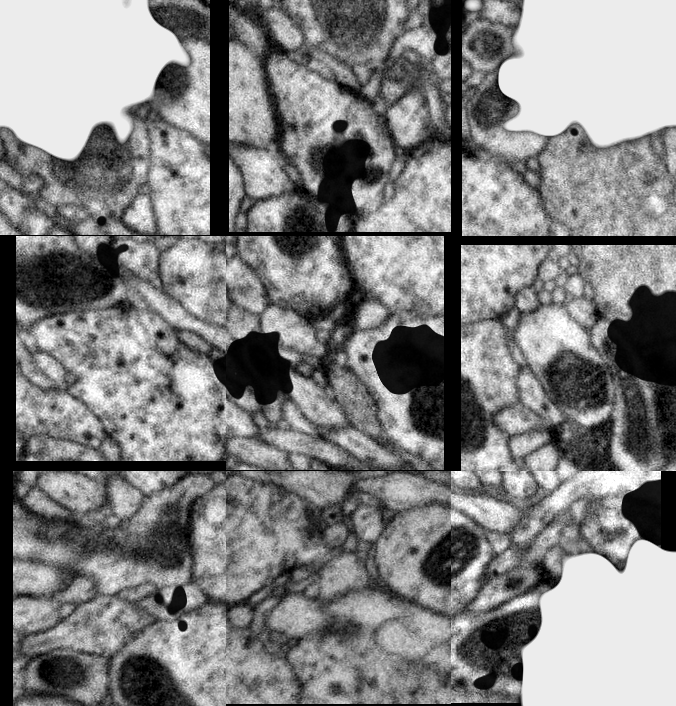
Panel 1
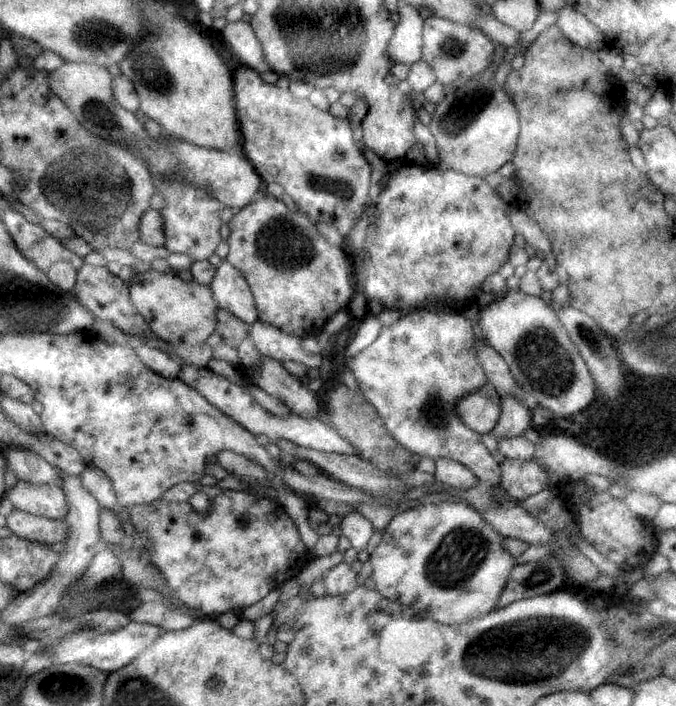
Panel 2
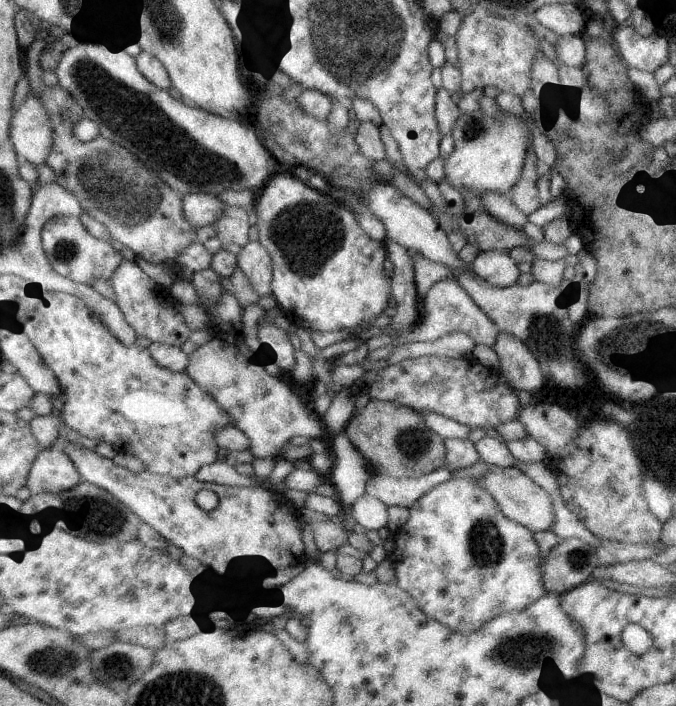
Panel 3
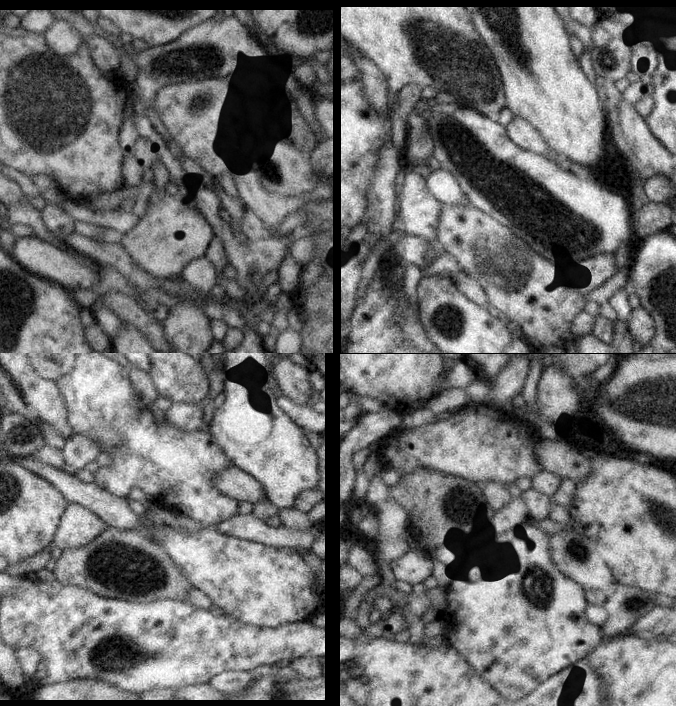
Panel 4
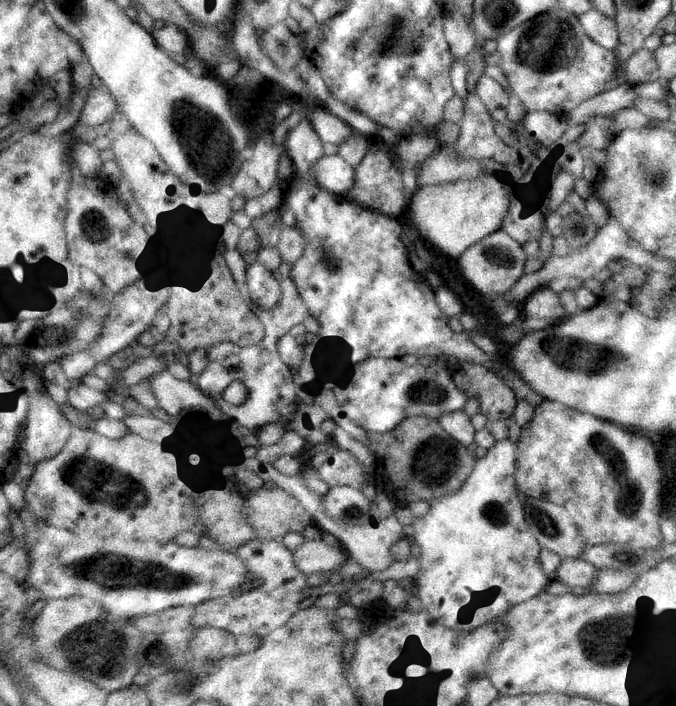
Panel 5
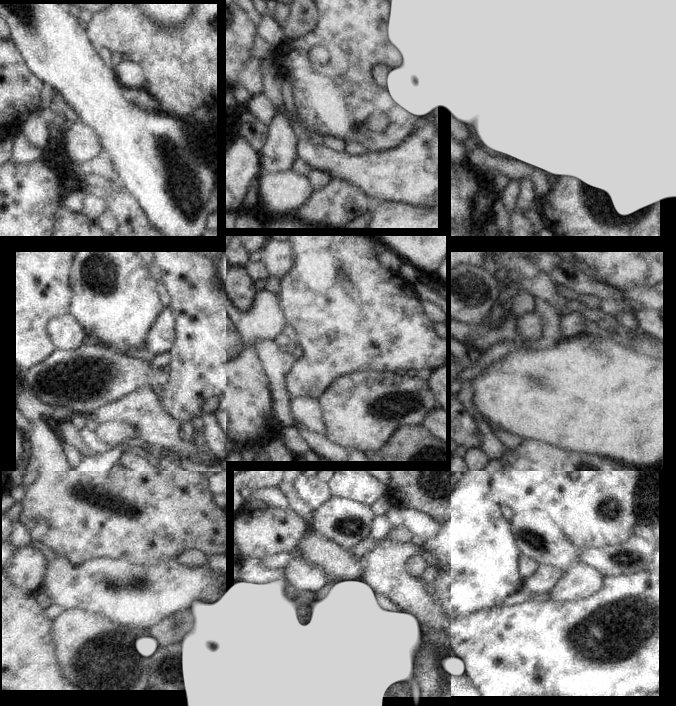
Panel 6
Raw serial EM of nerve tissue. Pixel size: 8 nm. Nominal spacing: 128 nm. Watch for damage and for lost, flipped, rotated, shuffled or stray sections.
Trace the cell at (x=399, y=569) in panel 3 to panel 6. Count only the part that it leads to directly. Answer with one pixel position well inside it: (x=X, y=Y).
(x=466, y=556)

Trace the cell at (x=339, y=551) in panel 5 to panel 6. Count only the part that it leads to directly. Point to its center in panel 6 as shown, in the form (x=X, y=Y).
(x=302, y=575)

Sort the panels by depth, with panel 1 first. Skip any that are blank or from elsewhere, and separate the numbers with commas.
1, 2, 3, 4, 5, 6

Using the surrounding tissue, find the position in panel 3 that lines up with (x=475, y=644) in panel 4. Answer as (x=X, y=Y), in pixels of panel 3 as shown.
(x=432, y=588)

